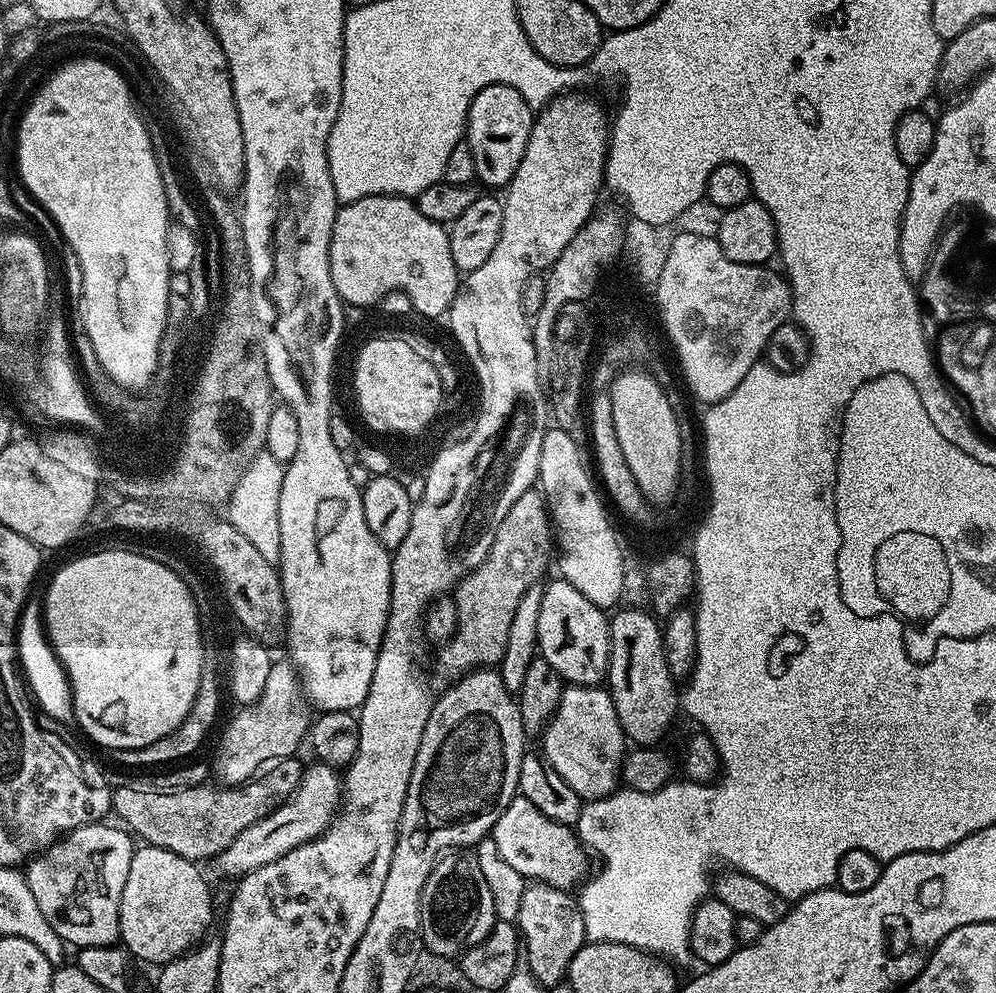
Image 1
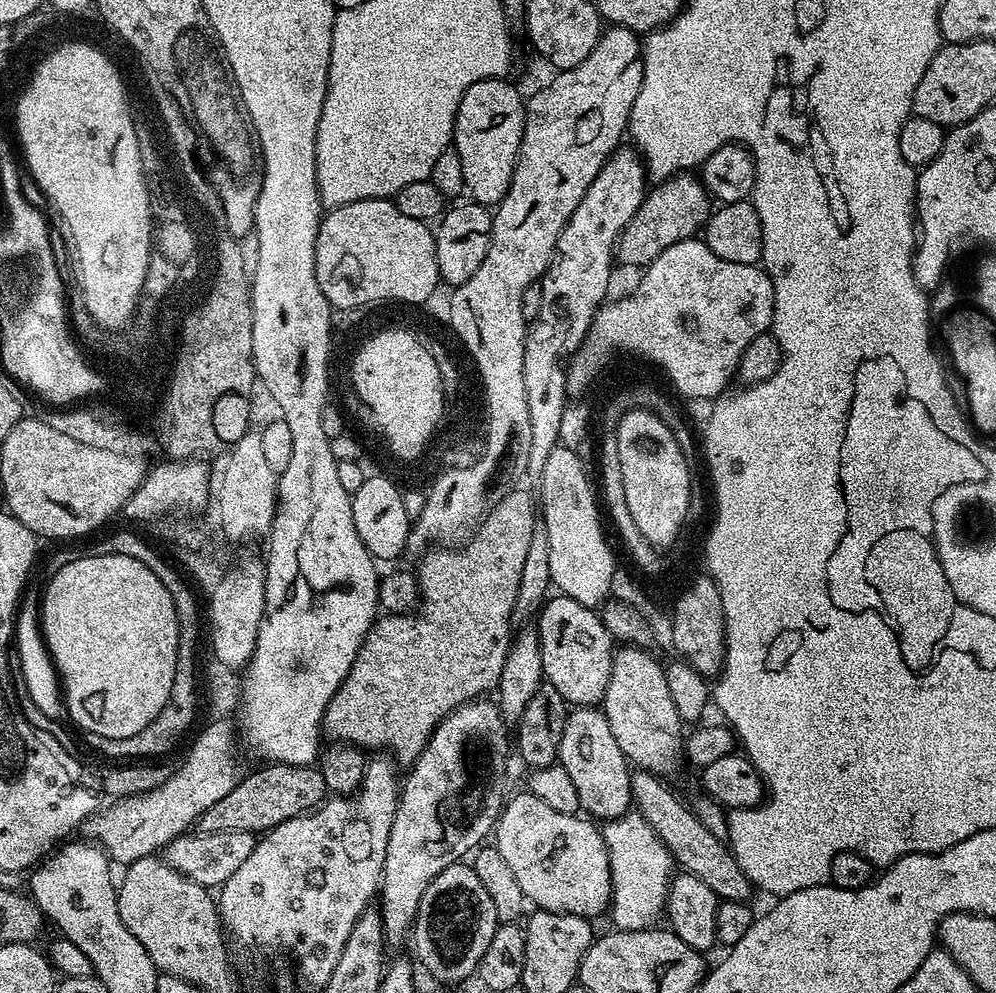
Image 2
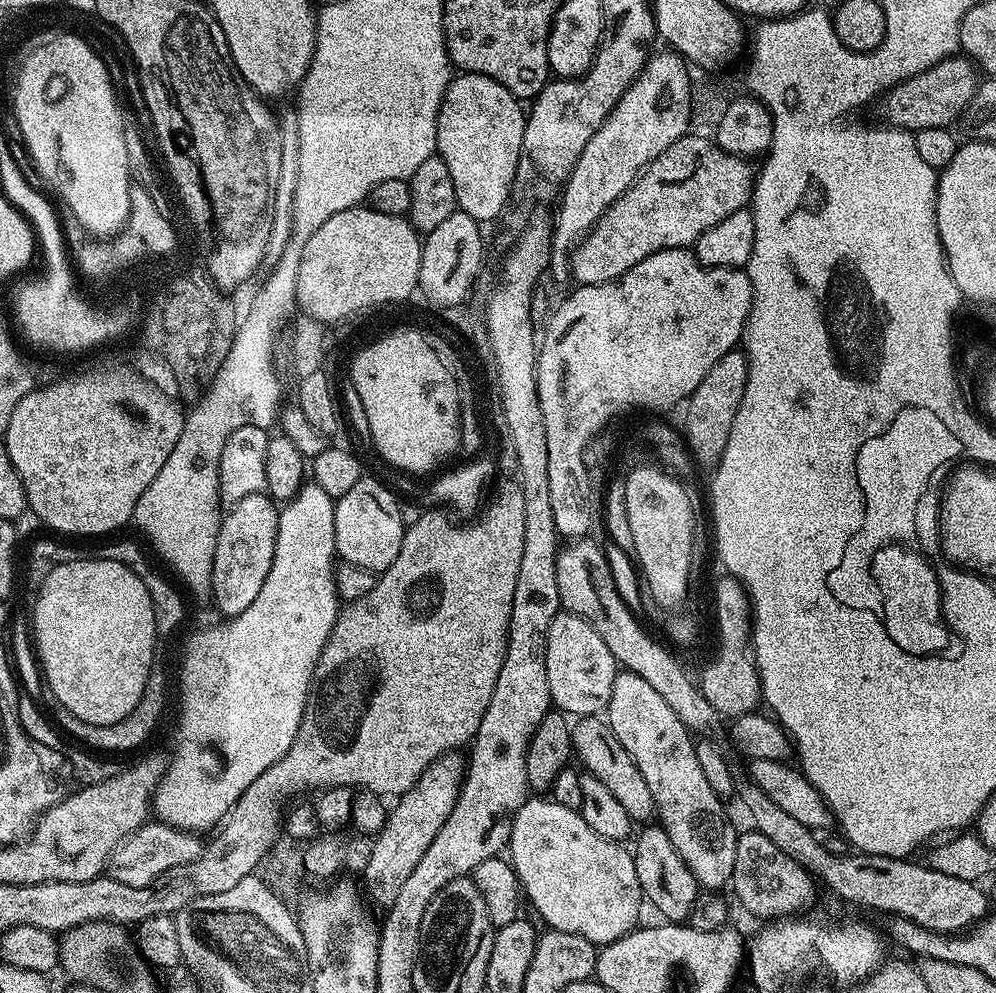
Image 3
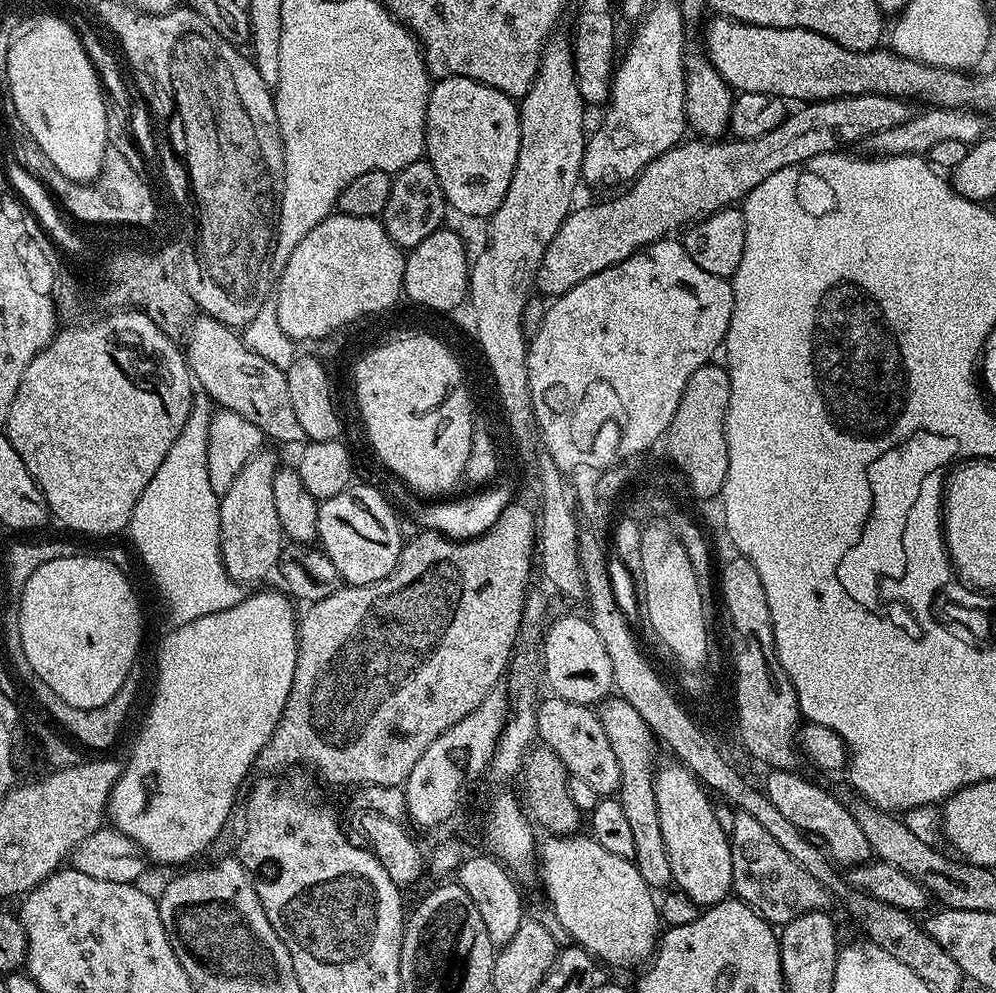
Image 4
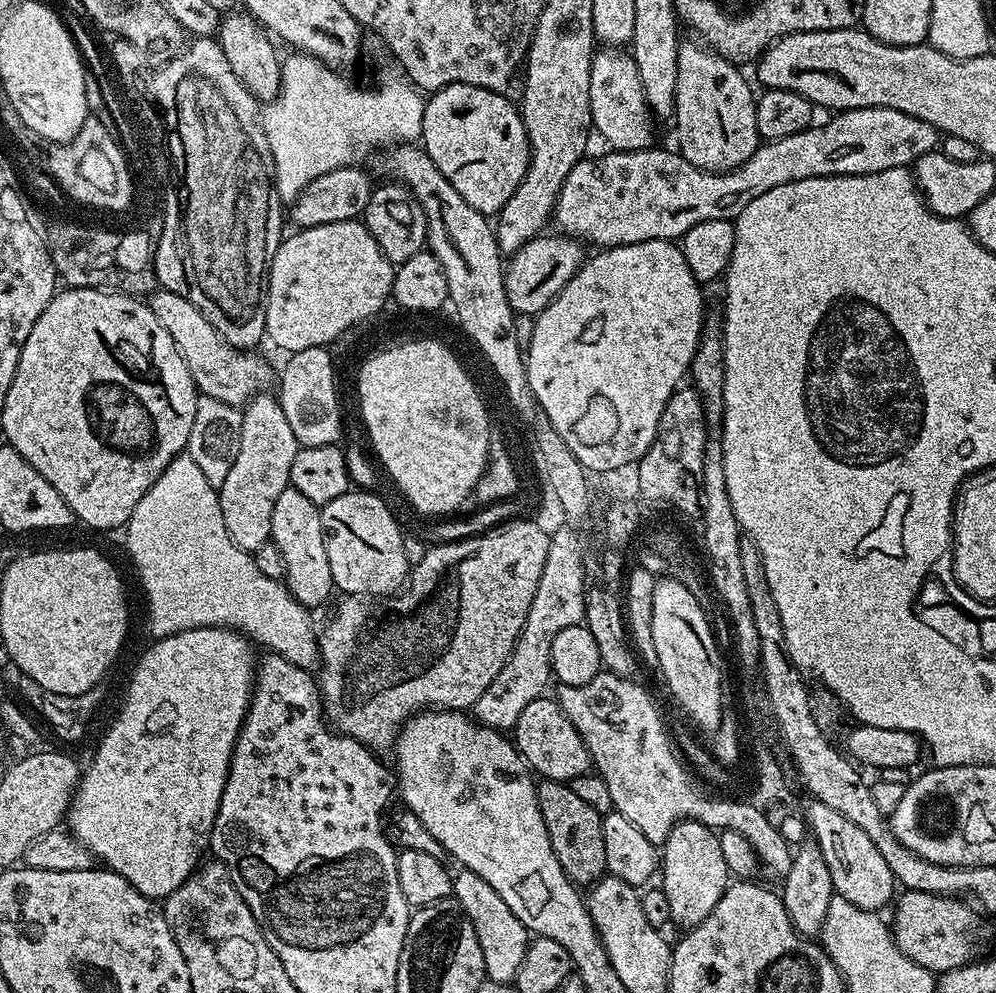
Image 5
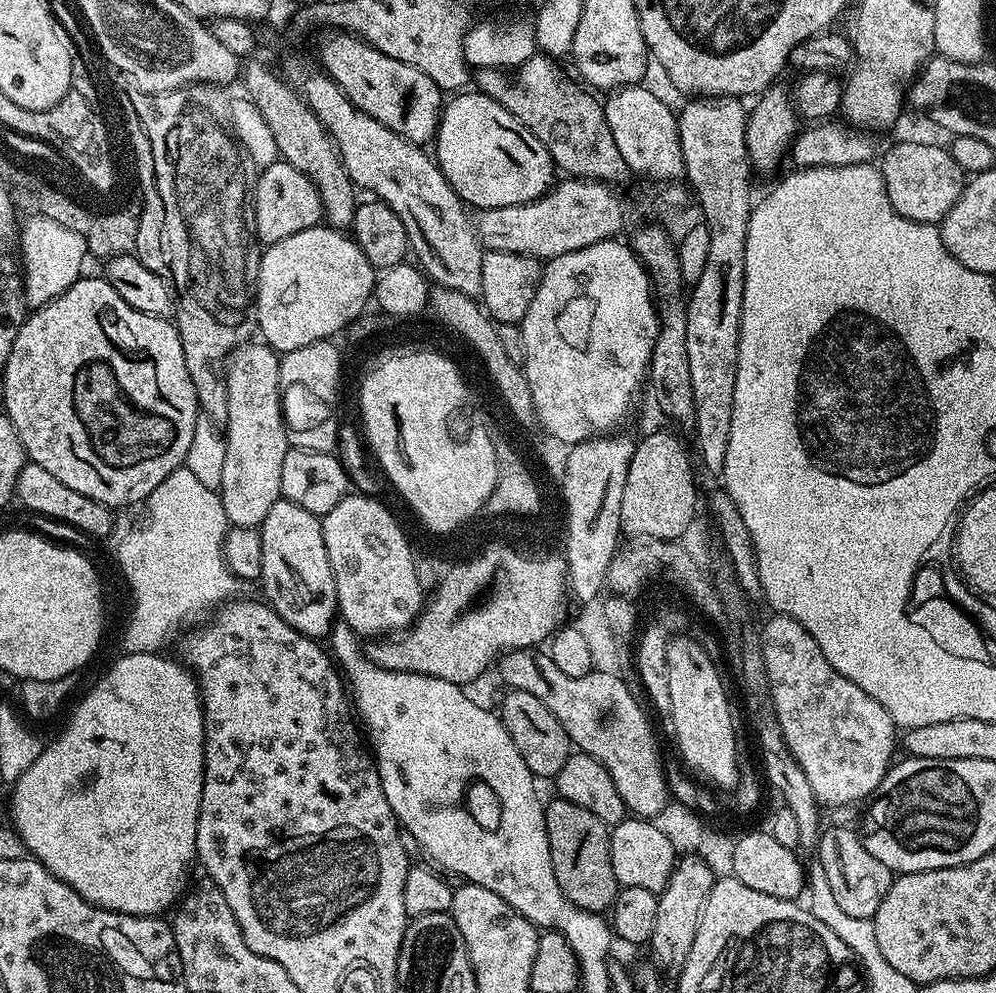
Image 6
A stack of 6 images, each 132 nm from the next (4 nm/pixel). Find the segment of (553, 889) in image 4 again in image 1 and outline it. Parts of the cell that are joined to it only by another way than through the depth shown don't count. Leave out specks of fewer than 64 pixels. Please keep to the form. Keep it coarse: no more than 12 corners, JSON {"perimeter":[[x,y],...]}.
{"perimeter":[[517,794],[490,838],[525,881],[572,890],[589,853]]}

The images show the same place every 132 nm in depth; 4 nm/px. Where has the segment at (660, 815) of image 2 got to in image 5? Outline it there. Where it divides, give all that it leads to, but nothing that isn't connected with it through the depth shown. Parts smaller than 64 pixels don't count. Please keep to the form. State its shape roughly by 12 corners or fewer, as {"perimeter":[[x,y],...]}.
{"perimeter":[[559,703],[518,717],[514,743],[537,777],[589,775],[592,755]]}

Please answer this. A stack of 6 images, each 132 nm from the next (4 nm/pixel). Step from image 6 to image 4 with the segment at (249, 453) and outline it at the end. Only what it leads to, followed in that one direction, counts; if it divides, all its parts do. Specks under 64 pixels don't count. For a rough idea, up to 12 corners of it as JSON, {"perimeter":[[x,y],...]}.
{"perimeter":[[255,452],[220,496],[220,553],[241,586],[286,545],[276,456]]}

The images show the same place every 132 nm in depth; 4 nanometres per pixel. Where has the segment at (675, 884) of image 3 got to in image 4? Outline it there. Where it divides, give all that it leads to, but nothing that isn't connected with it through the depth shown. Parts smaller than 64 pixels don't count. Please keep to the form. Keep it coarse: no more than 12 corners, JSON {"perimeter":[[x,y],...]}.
{"perimeter":[[619,698],[598,715],[618,758],[632,860],[649,888],[672,884],[658,826],[652,727]]}

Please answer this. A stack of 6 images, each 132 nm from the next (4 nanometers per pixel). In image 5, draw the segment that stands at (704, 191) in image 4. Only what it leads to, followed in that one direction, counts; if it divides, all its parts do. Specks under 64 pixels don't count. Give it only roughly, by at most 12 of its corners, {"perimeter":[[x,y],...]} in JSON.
{"perimeter":[[535,236],[507,257],[513,313],[539,316],[586,259],[581,241]]}

